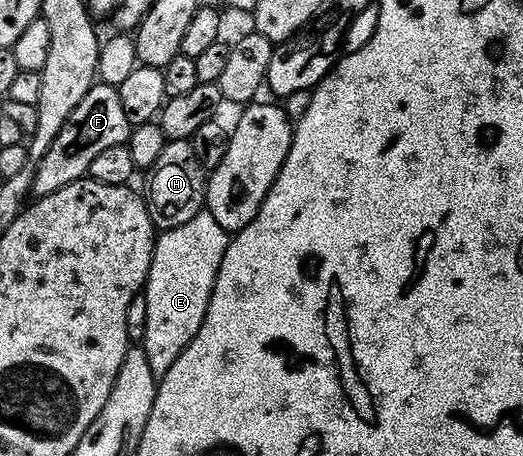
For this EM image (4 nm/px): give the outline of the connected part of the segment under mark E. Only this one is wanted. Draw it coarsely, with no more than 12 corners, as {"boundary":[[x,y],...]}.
{"boundary":[[230,231],[156,235],[143,345],[158,380],[203,324]]}

